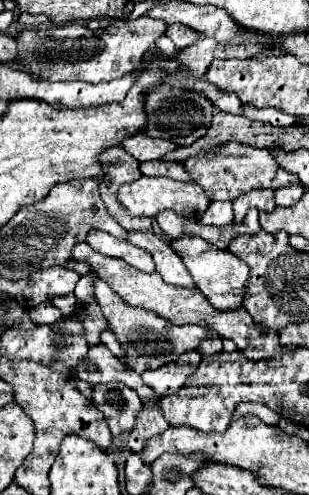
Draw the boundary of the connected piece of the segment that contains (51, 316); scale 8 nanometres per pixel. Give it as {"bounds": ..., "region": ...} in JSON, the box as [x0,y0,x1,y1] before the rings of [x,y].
{"bounds":[29,302,63,324],"region":[[[49,302],[31,308],[31,310],[29,310],[29,316],[31,316],[31,320],[33,320],[35,324],[41,324],[41,320],[59,320],[59,318],[63,318],[61,312],[59,312],[53,304],[49,304]]]}

